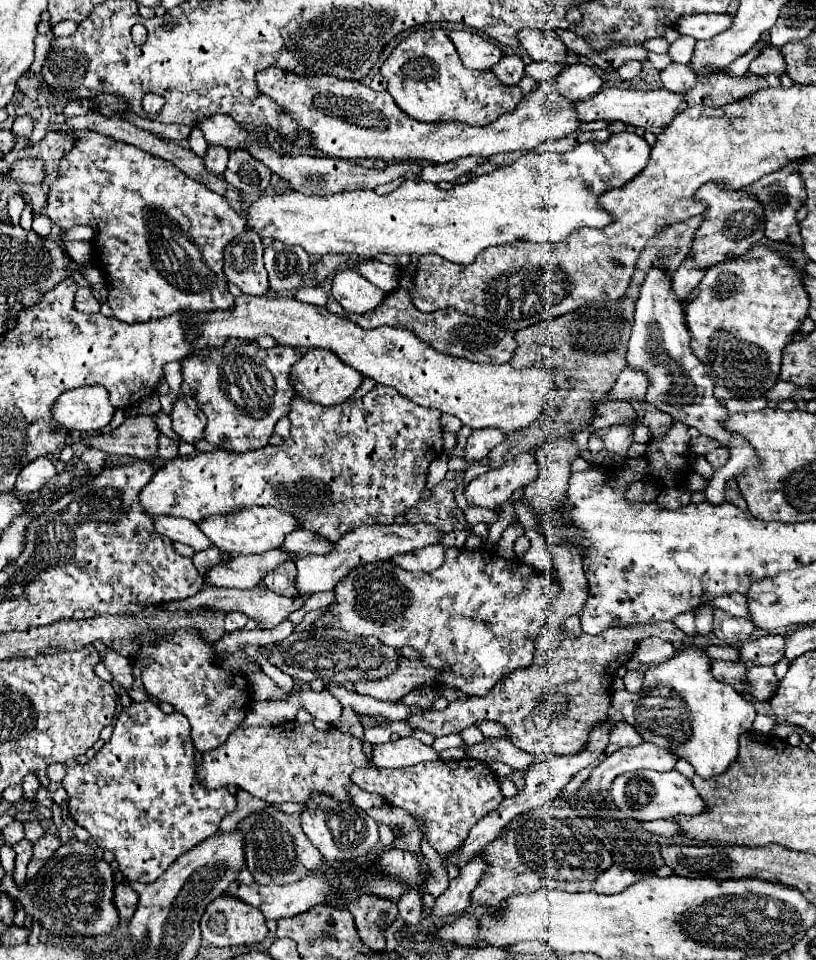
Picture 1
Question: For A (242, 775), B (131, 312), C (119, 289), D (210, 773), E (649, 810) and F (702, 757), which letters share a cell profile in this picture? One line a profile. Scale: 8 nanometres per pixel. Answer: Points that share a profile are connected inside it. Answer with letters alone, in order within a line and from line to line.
A D
B C
E
F

